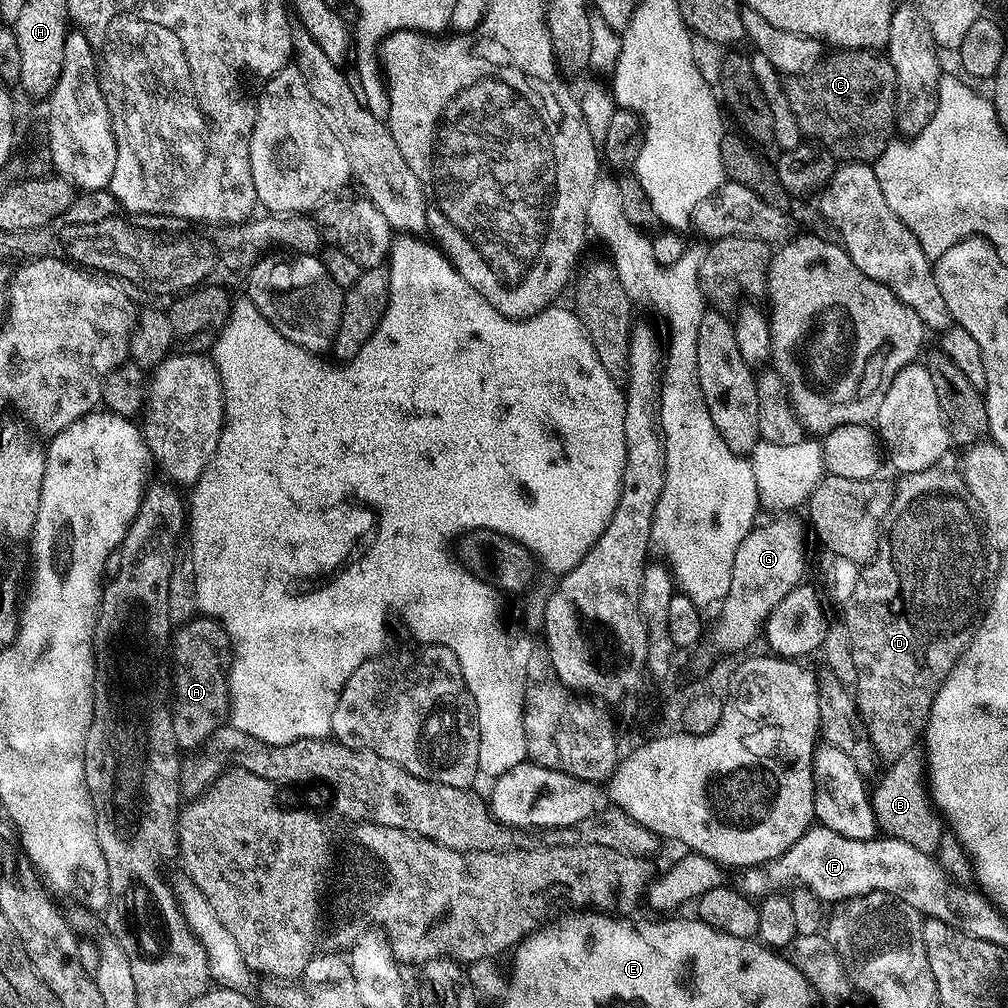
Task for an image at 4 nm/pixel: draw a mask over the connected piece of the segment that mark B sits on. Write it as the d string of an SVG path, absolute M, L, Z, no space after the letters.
M919 747L906 750L902 758L891 761L887 765L884 777L873 787L870 792L872 809L876 815L877 829L884 836L893 836L914 850L922 850L934 854L942 847L940 840L946 836L946 824L938 815L926 783L926 756Z

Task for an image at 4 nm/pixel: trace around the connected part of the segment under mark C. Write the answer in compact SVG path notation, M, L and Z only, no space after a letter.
M836 50L808 72L783 81L801 133L840 162L874 162L893 143L896 129L895 72L887 55L872 50Z

